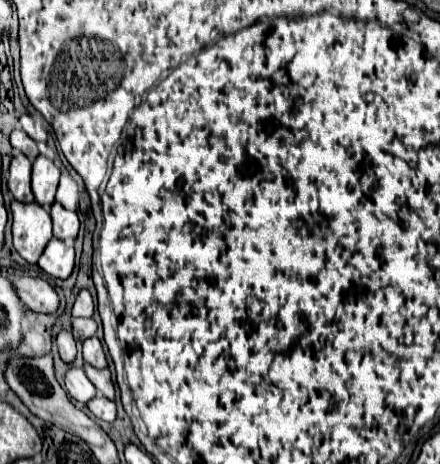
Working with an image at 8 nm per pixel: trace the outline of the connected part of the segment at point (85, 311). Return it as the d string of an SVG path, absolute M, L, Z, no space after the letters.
M80 290L76 302L74 302L74 308L72 308L72 316L74 318L92 318L94 314L94 302L92 302L92 296L88 290Z

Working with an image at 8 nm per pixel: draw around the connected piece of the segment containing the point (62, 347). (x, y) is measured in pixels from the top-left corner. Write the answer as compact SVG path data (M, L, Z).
M60 332L58 334L58 350L60 350L60 358L66 364L72 364L76 358L76 340L70 332Z

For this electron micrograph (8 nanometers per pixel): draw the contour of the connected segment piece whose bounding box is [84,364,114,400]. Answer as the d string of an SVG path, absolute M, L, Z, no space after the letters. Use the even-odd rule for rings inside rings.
M84 366L84 372L88 376L88 380L96 386L96 390L100 394L104 394L108 400L114 400L114 384L112 384L112 378L110 378L110 370L96 370L92 366Z

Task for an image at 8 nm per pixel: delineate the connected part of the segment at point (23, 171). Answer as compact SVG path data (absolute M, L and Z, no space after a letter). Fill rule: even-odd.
M16 154L10 164L10 176L8 176L8 188L20 202L32 202L34 194L30 188L30 170L32 162L24 154Z

